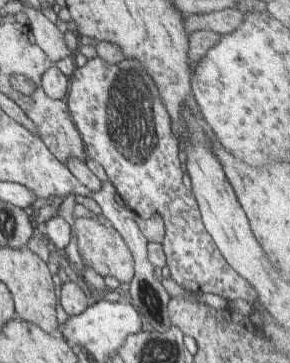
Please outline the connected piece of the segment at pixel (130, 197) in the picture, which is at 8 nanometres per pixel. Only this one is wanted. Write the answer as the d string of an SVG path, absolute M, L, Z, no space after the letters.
M100 57L90 59L84 67L77 67L74 74L69 79L68 94L64 101L67 103L74 125L76 125L76 129L78 129L78 132L80 133L87 156L101 164L103 169L106 171L106 175L109 177L109 181L114 187L114 191L120 194L120 197L128 203L128 205L130 205L132 212L141 218L147 220L155 215L159 215L163 219L165 225L165 236L162 245L167 257L167 266L170 268L170 277L183 288L188 290L191 289L192 291L198 293L216 293L216 295L220 295L220 297L227 299L229 303L235 299L250 299L252 295L256 295L256 293L254 293L254 289L252 289L253 285L248 280L245 280L235 269L232 269L232 267L228 265L228 262L224 259L221 251L218 247L216 247L211 235L206 231L205 225L201 220L198 202L194 197L193 191L190 188L187 188L183 182L184 173L180 168L182 163L178 157L180 145L178 139L176 139L171 131L170 115L168 115L166 107L162 105L160 95L158 95L158 89L156 89L156 85L154 85L154 81L150 79L150 75L146 73L146 69L144 69L144 67L142 67L136 59L125 59L121 63L112 65L106 63L106 61L104 61L104 59L100 59Z

